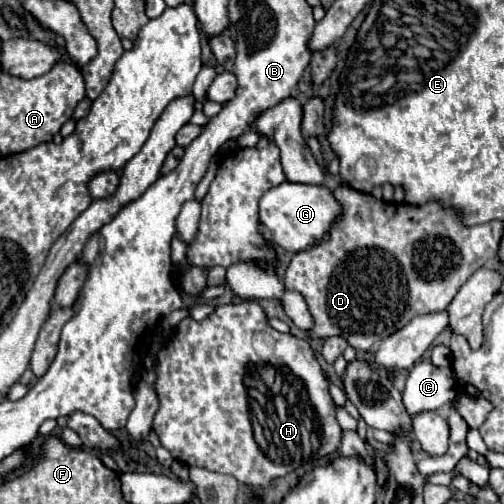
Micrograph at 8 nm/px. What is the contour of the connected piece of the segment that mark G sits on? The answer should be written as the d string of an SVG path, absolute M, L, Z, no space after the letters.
M285 181L269 189L259 201L259 221L269 229L271 241L291 253L303 251L315 241L323 239L339 211L339 203L333 199L325 185L301 185Z

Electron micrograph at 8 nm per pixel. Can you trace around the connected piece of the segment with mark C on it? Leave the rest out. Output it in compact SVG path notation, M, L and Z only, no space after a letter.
M419 361L407 377L403 405L409 417L421 411L437 411L455 397L457 381L451 367L435 367L429 361Z

